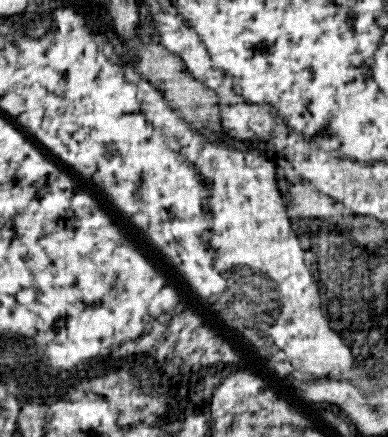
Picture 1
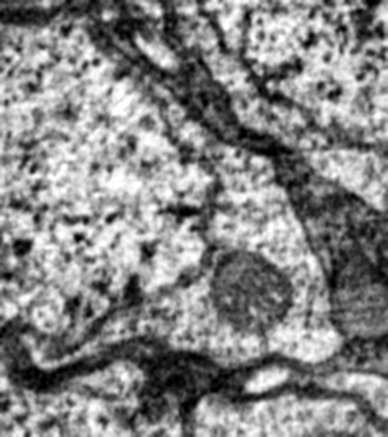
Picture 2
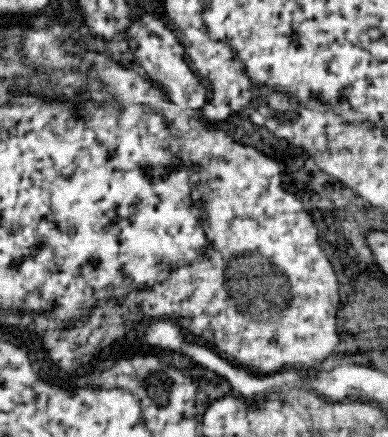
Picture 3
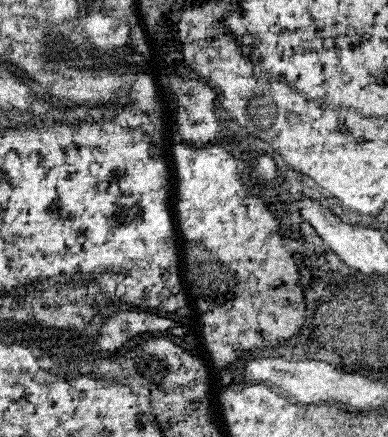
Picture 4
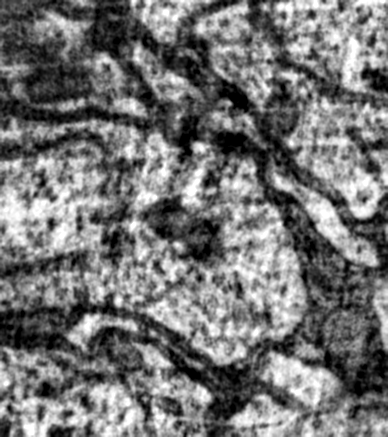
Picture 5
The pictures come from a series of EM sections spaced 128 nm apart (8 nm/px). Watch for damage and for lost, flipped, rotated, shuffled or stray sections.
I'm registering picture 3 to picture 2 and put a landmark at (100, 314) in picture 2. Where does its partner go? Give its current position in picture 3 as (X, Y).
(114, 316)

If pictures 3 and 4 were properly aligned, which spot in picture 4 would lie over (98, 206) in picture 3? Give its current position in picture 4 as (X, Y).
(103, 201)

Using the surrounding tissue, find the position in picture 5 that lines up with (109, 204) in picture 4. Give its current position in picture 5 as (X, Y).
(95, 207)

